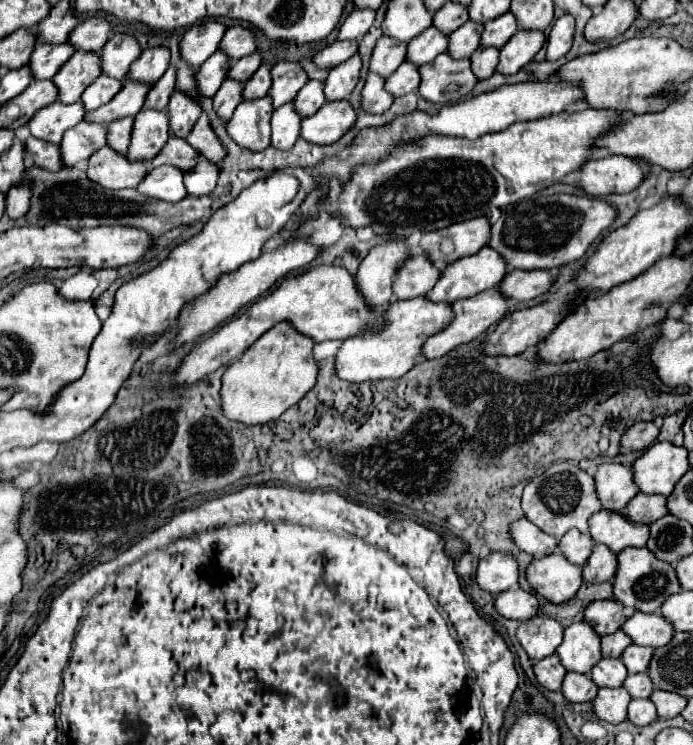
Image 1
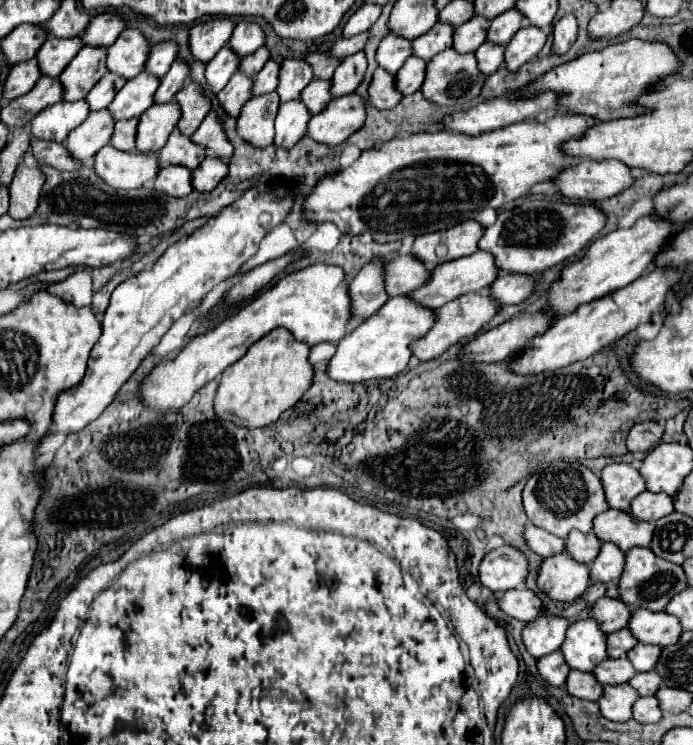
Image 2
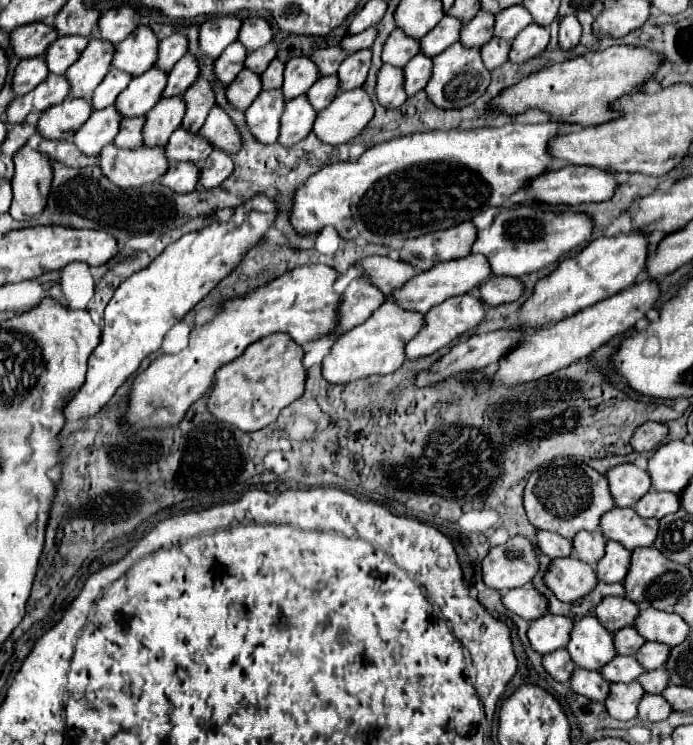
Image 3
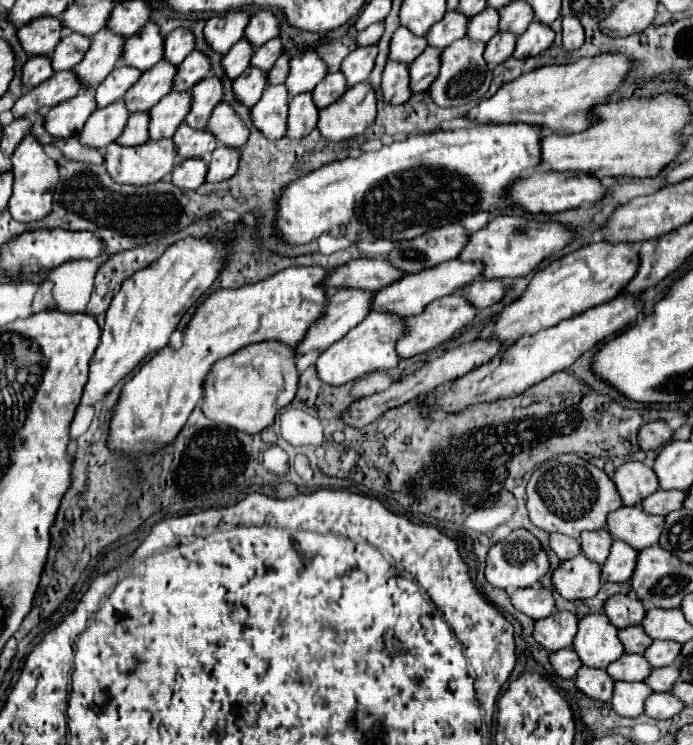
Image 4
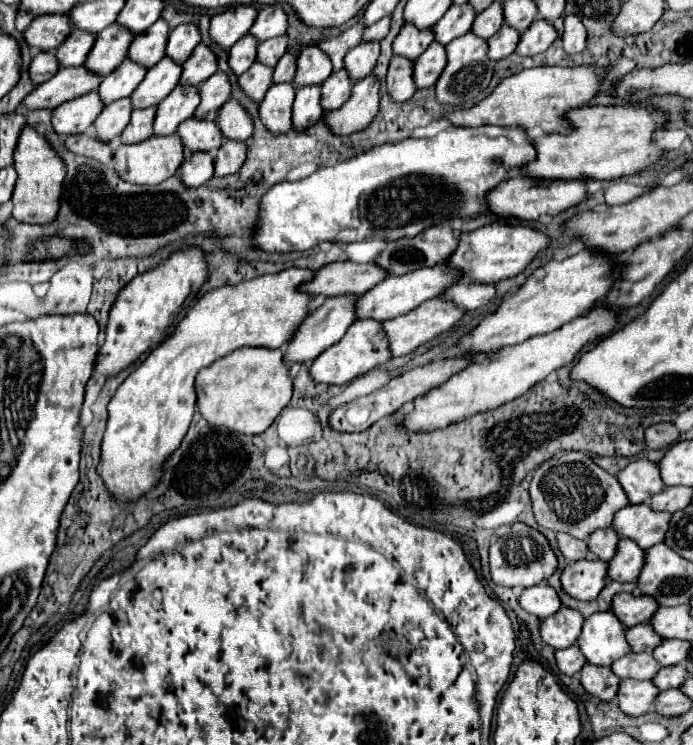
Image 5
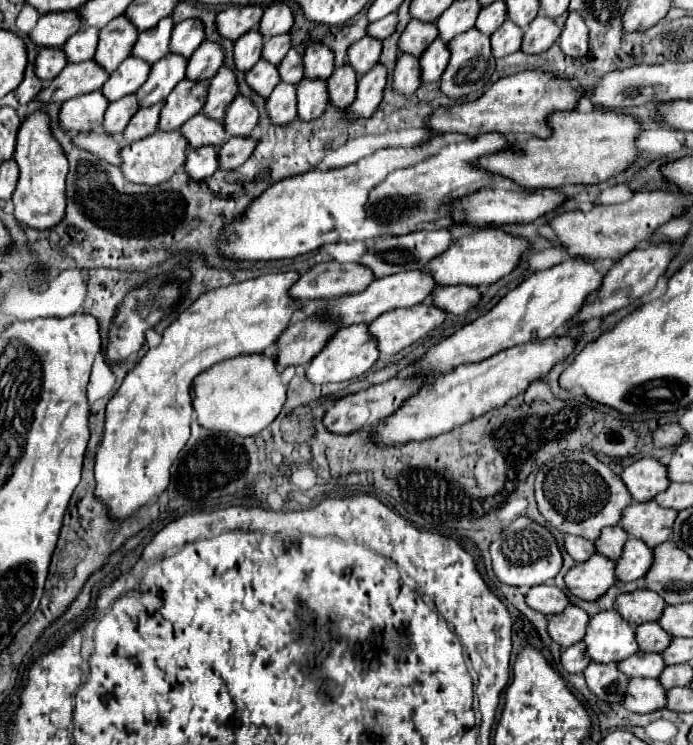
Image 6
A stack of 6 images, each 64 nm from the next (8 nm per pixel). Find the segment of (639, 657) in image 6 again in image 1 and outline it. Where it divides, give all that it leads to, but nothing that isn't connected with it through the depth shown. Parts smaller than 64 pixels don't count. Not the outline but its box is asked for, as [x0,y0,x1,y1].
[590,658,628,688]

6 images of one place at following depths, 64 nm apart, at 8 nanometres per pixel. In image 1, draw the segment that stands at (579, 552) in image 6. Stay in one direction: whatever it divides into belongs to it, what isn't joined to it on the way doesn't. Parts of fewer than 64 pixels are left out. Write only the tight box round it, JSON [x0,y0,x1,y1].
[508,518,556,558]

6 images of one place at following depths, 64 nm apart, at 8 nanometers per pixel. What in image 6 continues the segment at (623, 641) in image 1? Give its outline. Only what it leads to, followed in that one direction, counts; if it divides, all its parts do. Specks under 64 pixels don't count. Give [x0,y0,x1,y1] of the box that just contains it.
[636,622,670,652]

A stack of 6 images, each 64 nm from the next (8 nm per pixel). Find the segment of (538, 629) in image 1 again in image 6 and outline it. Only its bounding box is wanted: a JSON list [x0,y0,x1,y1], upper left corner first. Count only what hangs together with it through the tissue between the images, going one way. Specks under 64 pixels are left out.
[548,606,588,648]

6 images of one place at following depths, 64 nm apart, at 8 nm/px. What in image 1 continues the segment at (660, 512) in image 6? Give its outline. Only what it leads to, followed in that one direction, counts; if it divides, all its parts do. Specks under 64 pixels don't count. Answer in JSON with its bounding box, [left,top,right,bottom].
[590,510,648,552]

